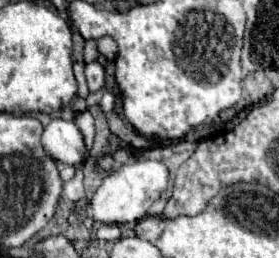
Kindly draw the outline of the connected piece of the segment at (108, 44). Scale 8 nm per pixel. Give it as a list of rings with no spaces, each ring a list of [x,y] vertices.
[[[105,36],[105,38],[99,38],[99,52],[107,58],[107,60],[113,60],[115,54],[117,54],[117,44],[113,38]]]

